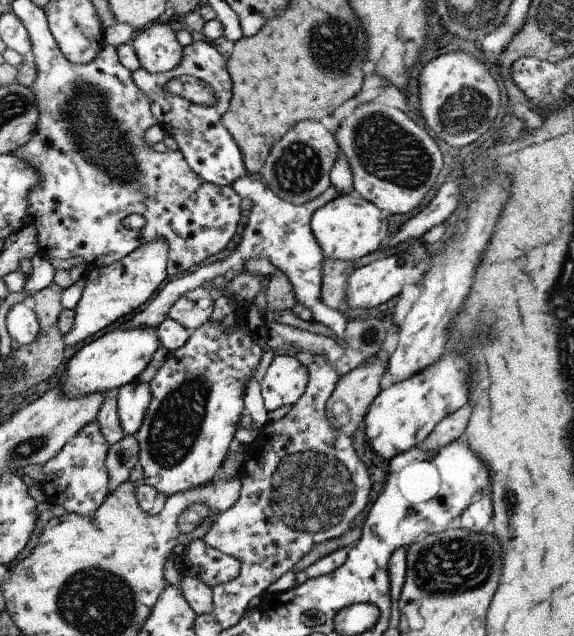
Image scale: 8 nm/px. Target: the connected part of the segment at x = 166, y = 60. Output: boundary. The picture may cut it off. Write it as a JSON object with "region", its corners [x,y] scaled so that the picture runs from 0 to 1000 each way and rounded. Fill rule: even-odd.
{"region":[[[293,36],[265,38],[240,49],[232,61],[232,75],[246,105],[270,116],[296,112],[317,93],[308,50]]]}

